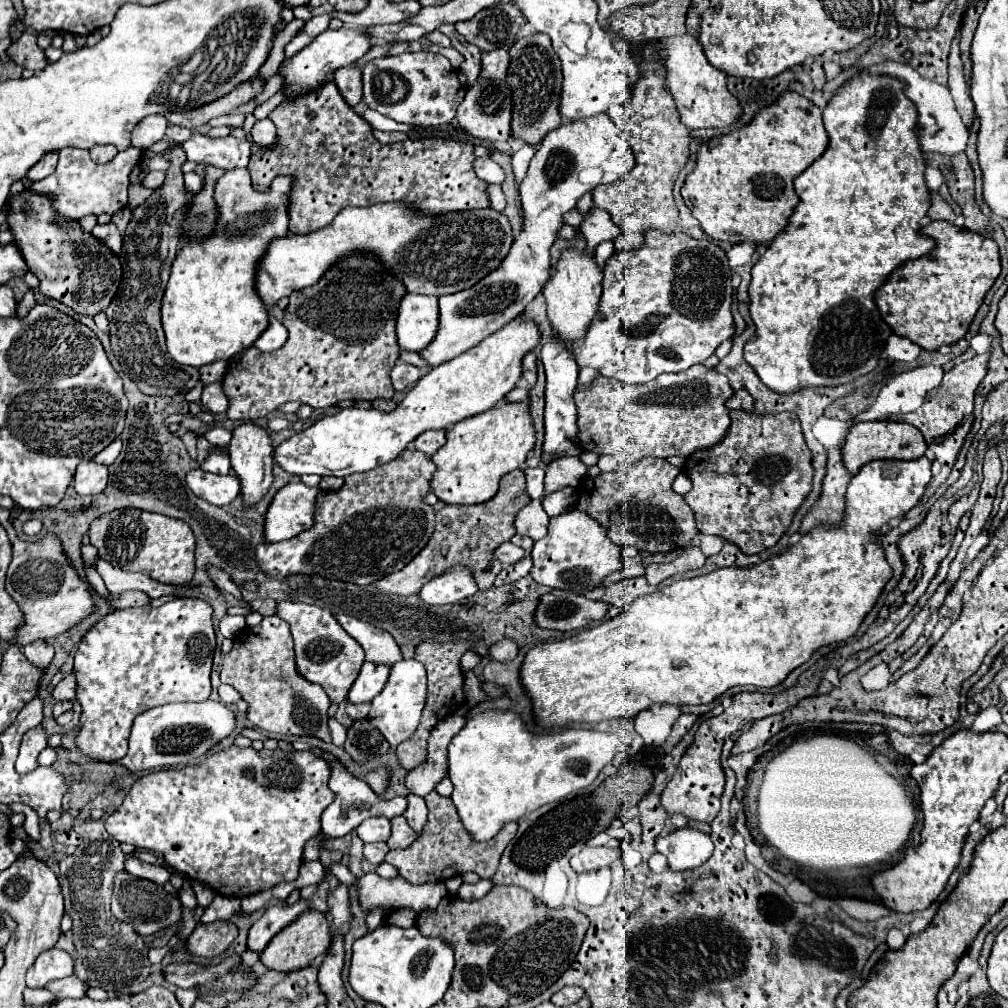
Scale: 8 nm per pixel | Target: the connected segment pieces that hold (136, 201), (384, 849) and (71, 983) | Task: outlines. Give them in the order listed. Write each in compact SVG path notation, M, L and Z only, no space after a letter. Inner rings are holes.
M130 184L128 188L128 208L134 210L138 206L142 205L146 199L155 191L155 189L145 188L141 184Z
M382 841L382 843L366 843L364 845L364 859L368 859L370 863L374 865L380 865L388 853L388 845Z
M70 975L70 977L56 979L56 981L48 983L44 989L48 989L56 999L66 999L66 997L84 997L88 987L86 987L84 981Z

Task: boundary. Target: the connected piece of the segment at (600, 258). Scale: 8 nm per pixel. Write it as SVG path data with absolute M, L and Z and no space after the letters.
M604 241L596 247L596 263L600 263L600 267L604 267L606 259L614 253L614 241Z

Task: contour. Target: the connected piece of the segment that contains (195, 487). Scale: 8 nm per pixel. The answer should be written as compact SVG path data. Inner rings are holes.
M194 469L186 475L186 483L192 493L212 505L228 505L240 493L240 481L234 475L214 475L202 469Z

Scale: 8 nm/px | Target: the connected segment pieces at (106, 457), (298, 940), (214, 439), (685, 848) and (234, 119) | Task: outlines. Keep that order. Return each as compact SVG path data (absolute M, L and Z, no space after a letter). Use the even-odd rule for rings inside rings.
M114 439L104 451L100 451L100 453L94 457L94 461L96 461L96 463L102 463L102 465L110 465L110 463L118 457L120 449L122 449L122 441L120 441L120 439Z
M304 911L300 919L292 921L288 927L284 927L278 935L272 937L272 943L268 943L268 947L260 955L260 961L266 969L280 971L280 973L292 973L292 971L304 969L316 957L324 955L328 947L330 947L330 927L328 927L326 915L320 911Z
M212 427L208 433L204 433L204 439L208 439L212 445L222 447L222 445L230 443L230 439L232 439L230 435L232 435L232 431L226 427Z
M684 827L668 833L666 837L658 837L656 849L668 859L668 867L672 871L686 871L706 863L714 851L714 845L708 835Z
M231 114L215 117L209 121L211 127L218 126L233 126L235 128L240 127L245 120L244 114Z

